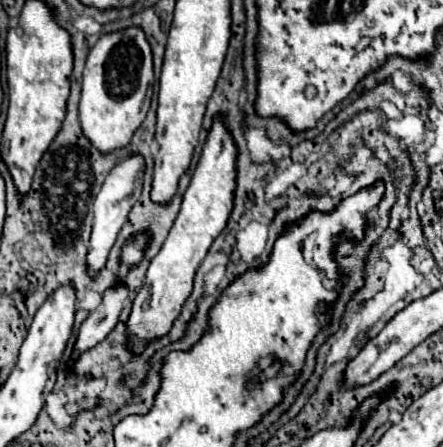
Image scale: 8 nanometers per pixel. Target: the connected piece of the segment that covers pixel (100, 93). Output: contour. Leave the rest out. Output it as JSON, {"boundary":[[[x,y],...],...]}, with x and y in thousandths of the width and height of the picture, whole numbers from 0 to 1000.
{"boundary":[[[314,58],[233,76],[205,107],[187,157],[178,233],[183,286],[233,345],[291,322],[300,295],[327,268],[345,215],[345,116]]]}

